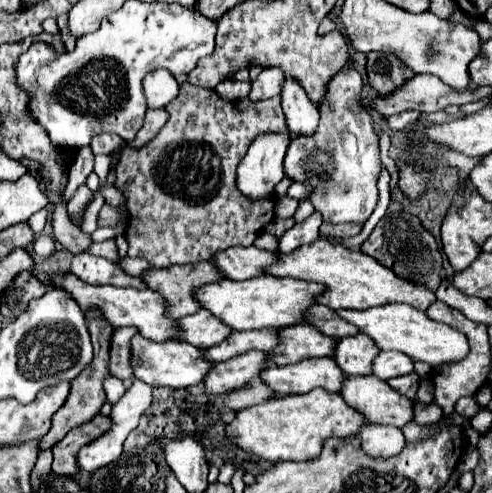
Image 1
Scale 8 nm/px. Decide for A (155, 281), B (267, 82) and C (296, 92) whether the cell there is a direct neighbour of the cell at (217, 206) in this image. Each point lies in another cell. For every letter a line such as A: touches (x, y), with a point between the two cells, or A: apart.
A: touches (181, 264)
B: touches (263, 99)
C: touches (284, 113)

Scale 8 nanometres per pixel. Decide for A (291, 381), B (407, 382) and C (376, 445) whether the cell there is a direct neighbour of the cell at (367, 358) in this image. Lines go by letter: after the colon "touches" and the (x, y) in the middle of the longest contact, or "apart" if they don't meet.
A: touches (339, 367)
B: apart
C: apart

